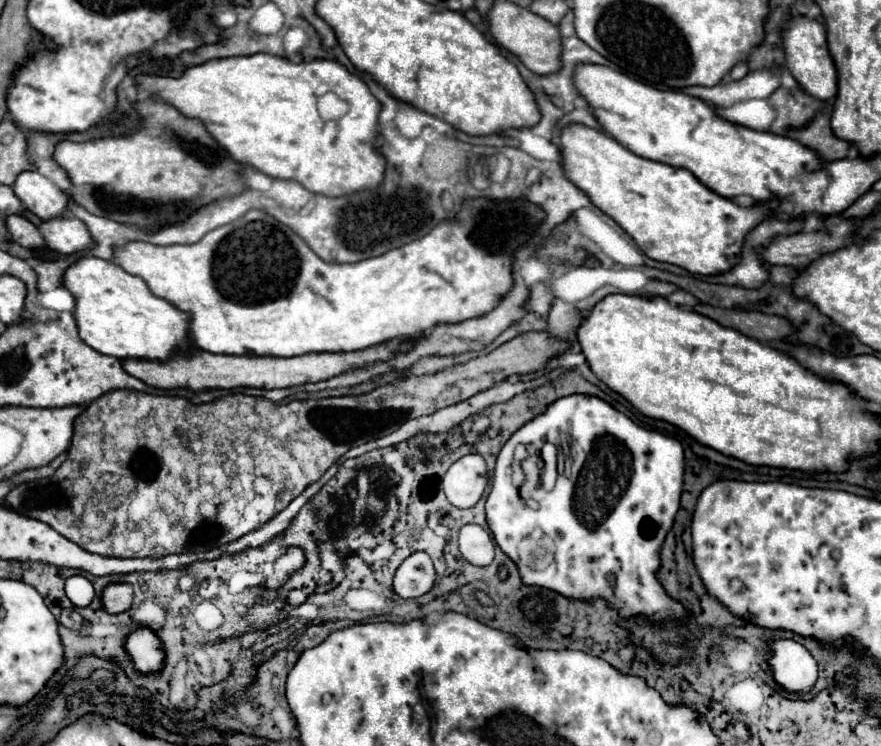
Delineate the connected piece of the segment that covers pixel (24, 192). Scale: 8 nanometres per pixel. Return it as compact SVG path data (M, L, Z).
M36 170L20 172L12 184L12 190L20 198L24 208L28 208L42 220L62 216L66 212L68 196Z

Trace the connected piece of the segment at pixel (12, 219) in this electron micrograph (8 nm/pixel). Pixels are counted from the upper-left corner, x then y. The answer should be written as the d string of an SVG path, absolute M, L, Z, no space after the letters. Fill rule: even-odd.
M10 214L4 216L6 228L12 236L14 242L18 242L24 248L42 248L44 240L40 240L40 232L36 232L36 226L32 222L28 222L24 216L18 214Z

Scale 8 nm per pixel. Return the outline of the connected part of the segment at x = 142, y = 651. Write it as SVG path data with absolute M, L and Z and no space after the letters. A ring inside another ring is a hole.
M140 628L132 632L126 640L126 650L134 658L134 664L140 672L156 672L156 668L162 668L162 644L152 630Z

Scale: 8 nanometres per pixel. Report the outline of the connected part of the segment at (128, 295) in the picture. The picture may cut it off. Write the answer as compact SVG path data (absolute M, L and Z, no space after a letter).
M82 256L66 268L62 286L76 300L76 324L80 338L106 356L144 356L144 360L168 360L168 352L190 350L190 316L170 302L156 298L144 280L124 272L112 260Z

